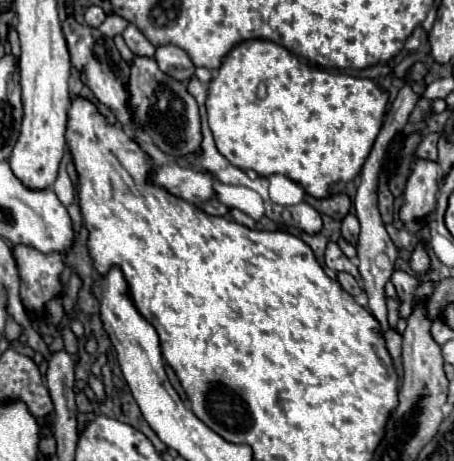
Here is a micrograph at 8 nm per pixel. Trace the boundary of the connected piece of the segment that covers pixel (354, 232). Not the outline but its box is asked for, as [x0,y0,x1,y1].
[342,213,360,245]

